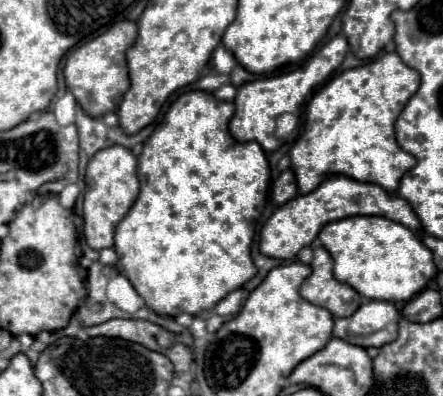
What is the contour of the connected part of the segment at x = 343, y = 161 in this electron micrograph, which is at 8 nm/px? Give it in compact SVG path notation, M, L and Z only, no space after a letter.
M386 53L362 67L348 69L336 77L332 77L328 83L324 83L313 97L308 101L306 107L306 125L304 133L298 137L294 147L290 149L290 161L292 161L292 171L298 181L300 193L310 193L314 191L326 177L330 175L346 175L356 181L364 183L376 183L380 185L386 193L396 193L398 183L402 175L414 167L416 159L414 155L402 151L396 143L394 137L394 123L410 97L418 91L420 85L420 75L410 69L408 65L402 63L398 53Z

